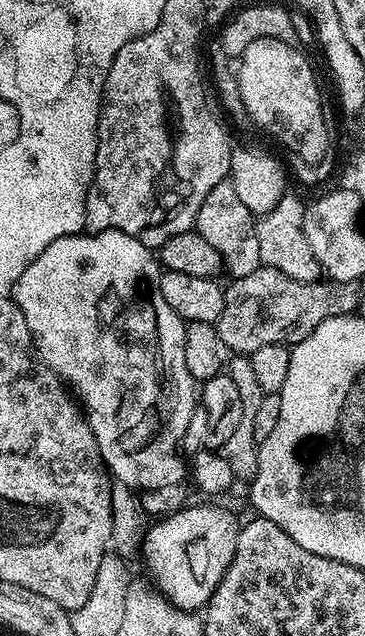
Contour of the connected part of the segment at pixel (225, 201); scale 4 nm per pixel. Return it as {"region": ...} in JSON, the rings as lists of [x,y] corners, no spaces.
{"region":[[[232,180],[215,184],[215,188],[207,192],[207,200],[203,200],[197,213],[195,229],[199,236],[203,236],[203,240],[207,240],[207,244],[211,244],[211,248],[215,248],[215,252],[219,252],[224,273],[226,275],[229,273],[230,279],[251,276],[251,272],[255,272],[262,266],[255,215],[236,194]]]}

